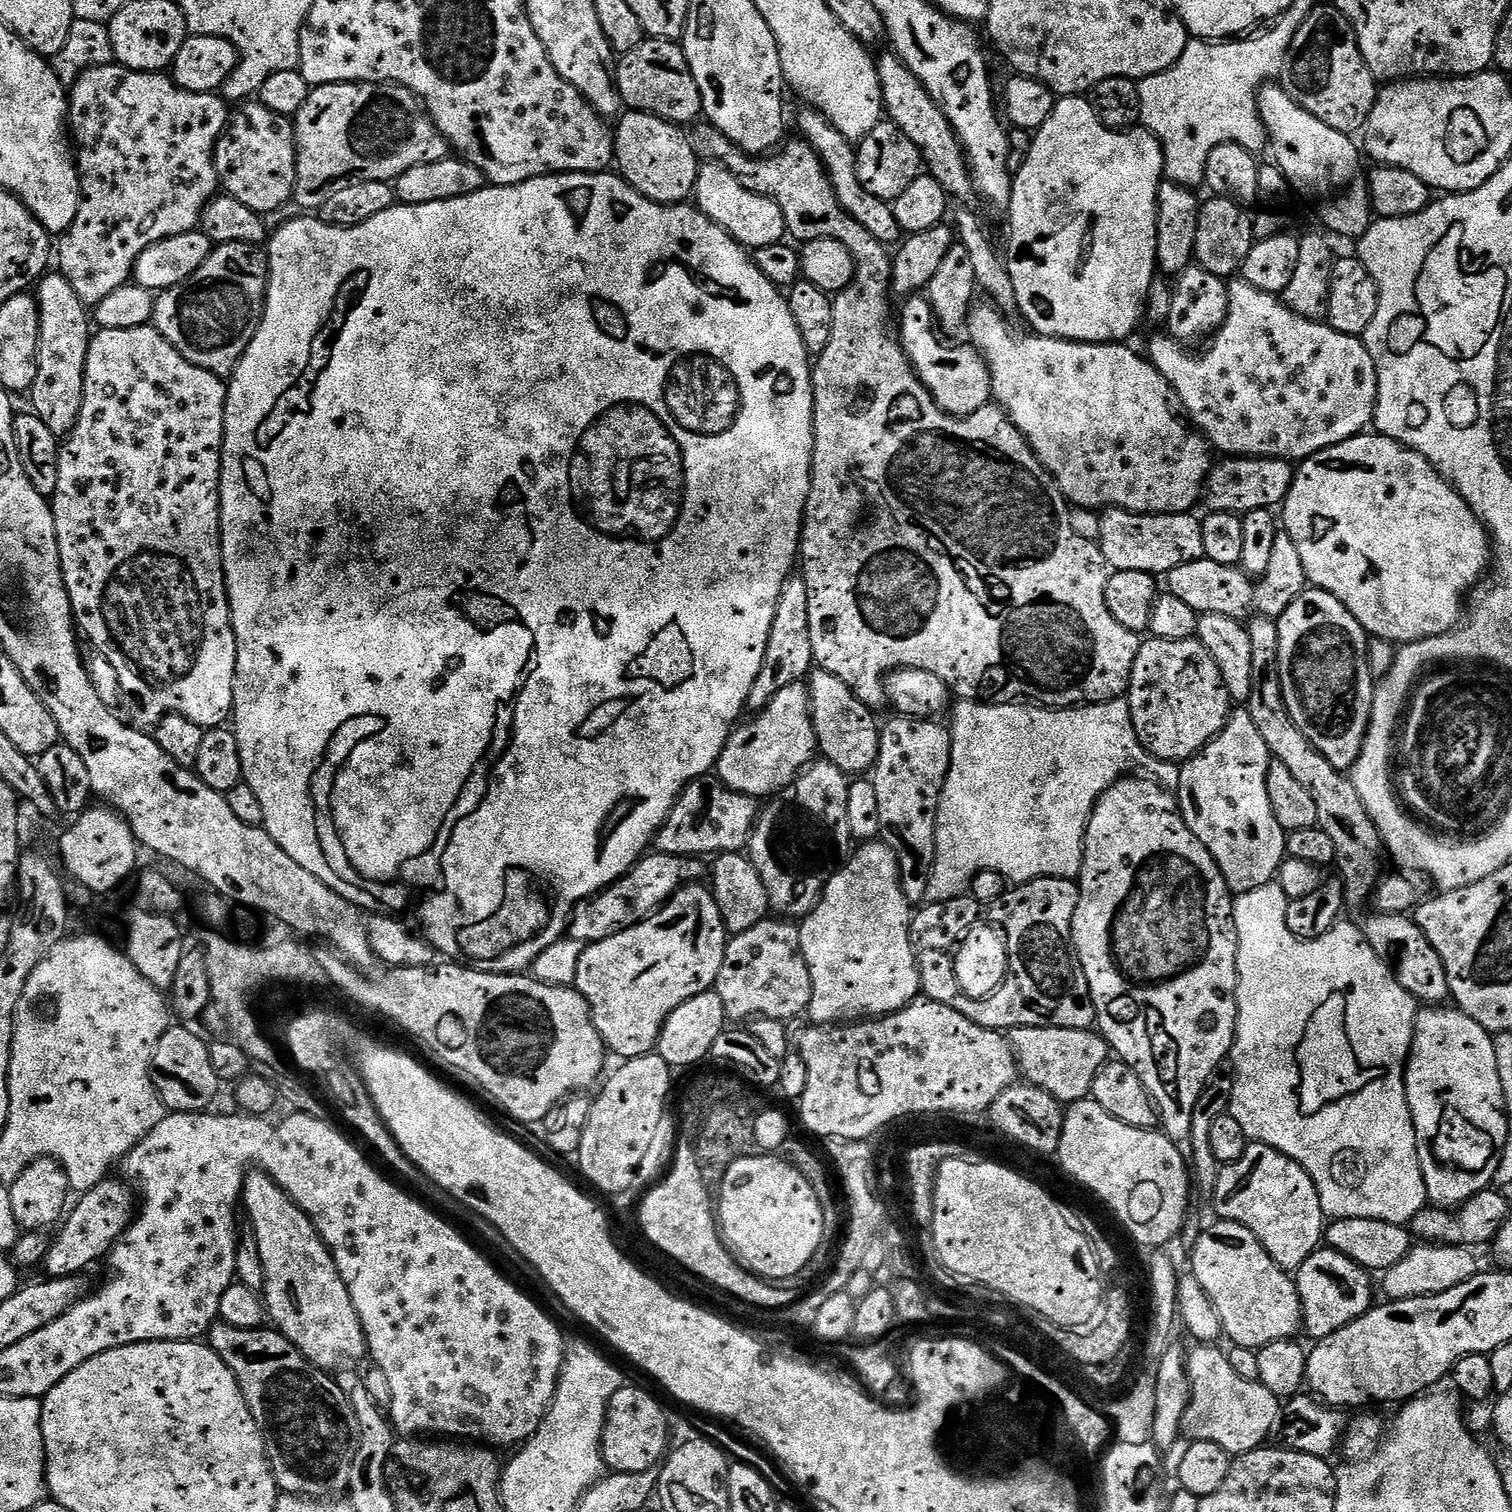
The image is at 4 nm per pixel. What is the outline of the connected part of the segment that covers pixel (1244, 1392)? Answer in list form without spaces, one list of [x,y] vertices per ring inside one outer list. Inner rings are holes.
[[[1196,1346],[1187,1353],[1187,1371],[1192,1397],[1186,1406],[1183,1435],[1189,1441],[1201,1440],[1222,1446],[1235,1458],[1253,1452],[1273,1435],[1282,1407],[1281,1397],[1270,1394],[1259,1380],[1241,1378],[1230,1366],[1227,1355],[1216,1346]]]

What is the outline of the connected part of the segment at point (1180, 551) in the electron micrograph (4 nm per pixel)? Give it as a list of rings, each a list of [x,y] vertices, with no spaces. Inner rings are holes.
[[[1105,508],[1099,513],[1099,545],[1109,569],[1142,570],[1153,574],[1167,574],[1178,566],[1205,559],[1202,526],[1195,515],[1187,512],[1153,514],[1127,512],[1124,508]]]

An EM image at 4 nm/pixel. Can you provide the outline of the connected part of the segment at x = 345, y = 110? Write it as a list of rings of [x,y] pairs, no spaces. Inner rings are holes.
[[[322,84],[313,87],[294,118],[296,129],[296,185],[292,200],[300,210],[319,210],[342,186],[354,182],[395,182],[410,166],[447,160],[450,145],[428,115],[419,96],[401,84]]]

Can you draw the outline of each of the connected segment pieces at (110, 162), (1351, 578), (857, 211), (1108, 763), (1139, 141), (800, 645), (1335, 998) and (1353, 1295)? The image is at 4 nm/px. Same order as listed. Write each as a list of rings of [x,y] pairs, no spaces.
[[[110,63],[98,65],[96,68],[86,69],[70,85],[68,96],[67,123],[70,125],[70,140],[74,145],[74,159],[77,168],[80,169],[80,205],[74,222],[68,227],[58,240],[58,270],[74,286],[74,294],[78,294],[80,301],[86,306],[95,306],[102,302],[102,298],[114,290],[118,290],[123,284],[133,279],[138,254],[146,250],[154,242],[162,242],[171,236],[186,234],[199,229],[200,219],[220,188],[220,179],[216,173],[216,144],[220,141],[220,135],[228,127],[230,108],[219,95],[210,92],[187,92],[173,82],[171,75],[164,72],[129,72],[123,64]]]
[[[1361,434],[1346,442],[1338,442],[1326,450],[1316,452],[1299,461],[1292,477],[1288,497],[1282,505],[1283,531],[1288,533],[1294,546],[1298,546],[1298,558],[1302,558],[1307,583],[1313,588],[1320,588],[1323,592],[1334,594],[1334,598],[1338,598],[1338,602],[1342,602],[1342,606],[1346,606],[1346,610],[1350,610],[1350,614],[1358,618],[1358,622],[1364,627],[1369,637],[1388,640],[1391,644],[1403,646],[1419,640],[1429,640],[1435,636],[1447,636],[1461,623],[1465,615],[1466,594],[1471,593],[1489,571],[1492,559],[1490,533],[1474,514],[1474,510],[1470,510],[1468,503],[1460,497],[1460,493],[1422,454],[1418,454],[1413,448],[1408,448],[1404,444],[1399,444],[1397,440],[1392,440],[1388,436],[1368,435]]]
[[[808,106],[805,109],[805,112],[800,116],[799,135],[808,141],[811,148],[824,161],[824,169],[828,171],[828,177],[840,203],[840,208],[846,210],[846,214],[850,214],[850,218],[854,218],[854,222],[862,222],[862,226],[866,226],[866,230],[870,230],[870,234],[874,234],[874,238],[878,238],[880,244],[885,246],[899,245],[902,233],[898,226],[898,218],[894,218],[891,203],[882,198],[874,198],[874,194],[870,194],[870,190],[866,190],[866,186],[862,186],[862,182],[858,182],[856,148],[853,141],[847,140],[815,108]]]
[[[1127,699],[1107,700],[1105,704],[1085,704],[1075,708],[1045,708],[1031,702],[1017,702],[1014,704],[985,704],[975,700],[960,700],[951,713],[952,724],[952,761],[948,777],[940,793],[940,809],[936,819],[936,860],[932,864],[932,877],[928,879],[926,893],[932,904],[944,904],[947,900],[956,900],[967,893],[972,887],[973,878],[980,872],[994,870],[1002,873],[1010,882],[1027,882],[1037,880],[1043,876],[1053,876],[1063,880],[1076,880],[1080,875],[1080,867],[1084,861],[1084,835],[1088,829],[1088,819],[1092,816],[1098,798],[1111,784],[1116,783],[1125,774],[1135,773],[1144,763],[1148,762],[1147,775],[1156,783],[1169,790],[1179,789],[1179,763],[1170,760],[1150,759],[1148,752],[1138,742],[1138,734],[1134,730],[1134,722],[1130,714]]]
[[[1062,96],[1057,99],[1056,109],[1050,114],[1050,118],[1046,118],[1046,122],[1040,128],[1037,128],[1032,136],[1032,145],[1030,146],[1029,156],[1026,157],[1024,165],[1012,178],[1012,197],[1010,198],[1010,206],[1006,210],[1008,216],[1008,254],[1006,253],[1006,263],[1010,278],[1013,279],[1014,289],[1017,295],[1018,306],[1020,307],[1020,316],[1025,320],[1033,333],[1041,336],[1053,336],[1059,340],[1076,340],[1080,344],[1114,344],[1117,342],[1127,341],[1128,335],[1135,330],[1136,327],[1145,319],[1146,305],[1148,303],[1148,291],[1151,288],[1152,280],[1158,276],[1156,266],[1156,203],[1158,202],[1158,190],[1162,181],[1165,179],[1164,173],[1164,150],[1159,141],[1147,130],[1117,130],[1108,128],[1100,121],[1098,114],[1094,114],[1094,106],[1090,106],[1090,102],[1083,96]]]
[[[793,574],[778,594],[778,606],[774,610],[774,626],[770,626],[770,638],[766,642],[766,658],[762,658],[762,670],[750,686],[749,713],[761,712],[786,686],[803,681],[813,671],[814,646],[810,646],[810,594],[806,594],[803,575]]]
[[[1275,883],[1262,886],[1258,890],[1250,890],[1246,894],[1236,896],[1234,900],[1236,933],[1238,934],[1238,958],[1236,959],[1236,1034],[1232,1042],[1232,1050],[1230,1053],[1230,1063],[1234,1073],[1232,1078],[1232,1081],[1234,1082],[1234,1090],[1232,1091],[1230,1102],[1228,1103],[1227,1115],[1234,1117],[1236,1121],[1241,1124],[1242,1130],[1246,1134],[1246,1138],[1251,1143],[1270,1146],[1274,1150],[1286,1154],[1294,1162],[1298,1162],[1303,1166],[1306,1170],[1306,1174],[1310,1174],[1310,1178],[1318,1190],[1318,1198],[1322,1202],[1322,1210],[1329,1221],[1341,1220],[1342,1218],[1374,1218],[1375,1220],[1390,1222],[1391,1224],[1407,1225],[1429,1203],[1426,1182],[1424,1181],[1424,1175],[1422,1174],[1420,1163],[1418,1162],[1416,1131],[1414,1130],[1414,1122],[1412,1121],[1412,1115],[1410,1114],[1408,1095],[1406,1094],[1406,1086],[1404,1085],[1404,1067],[1408,1065],[1408,1054],[1412,1049],[1412,1038],[1414,1036],[1414,1026],[1416,1025],[1418,1001],[1396,981],[1395,976],[1386,974],[1384,963],[1380,961],[1378,954],[1374,954],[1374,950],[1370,950],[1370,946],[1359,935],[1336,936],[1337,934],[1328,934],[1324,936],[1323,939],[1295,939],[1286,926],[1286,910],[1284,909],[1284,905],[1285,901],[1278,898],[1278,888]]]
[[[1327,1246],[1316,1249],[1294,1273],[1300,1305],[1304,1311],[1303,1331],[1312,1335],[1313,1341],[1325,1340],[1330,1334],[1342,1330],[1373,1307],[1372,1280],[1367,1268],[1358,1266],[1346,1254],[1338,1254]]]

